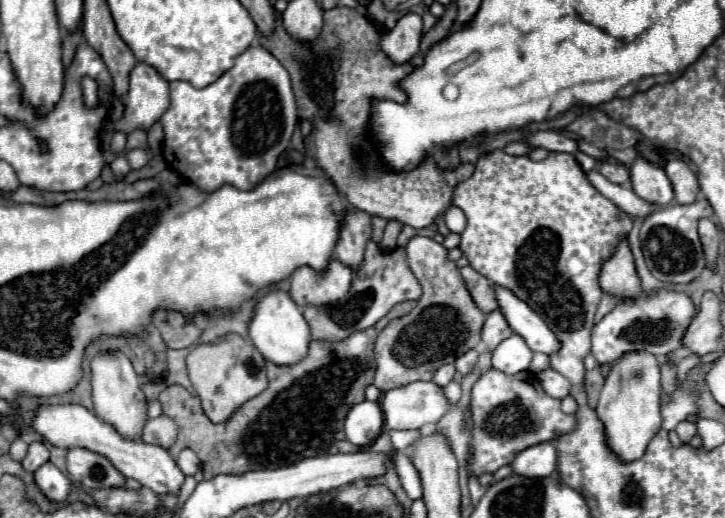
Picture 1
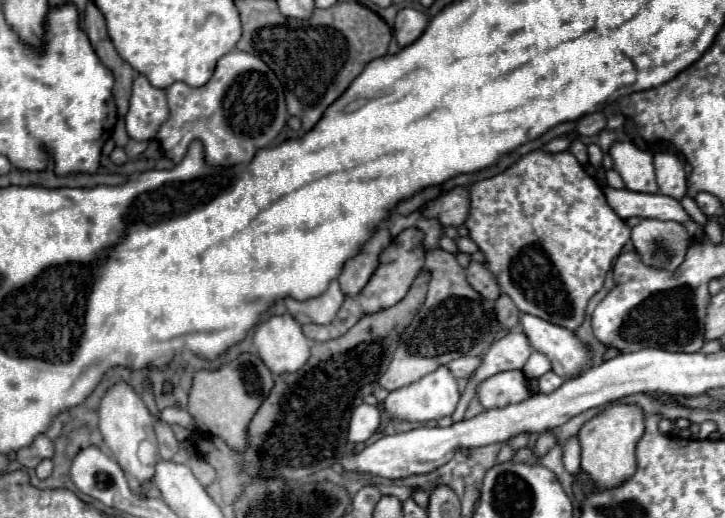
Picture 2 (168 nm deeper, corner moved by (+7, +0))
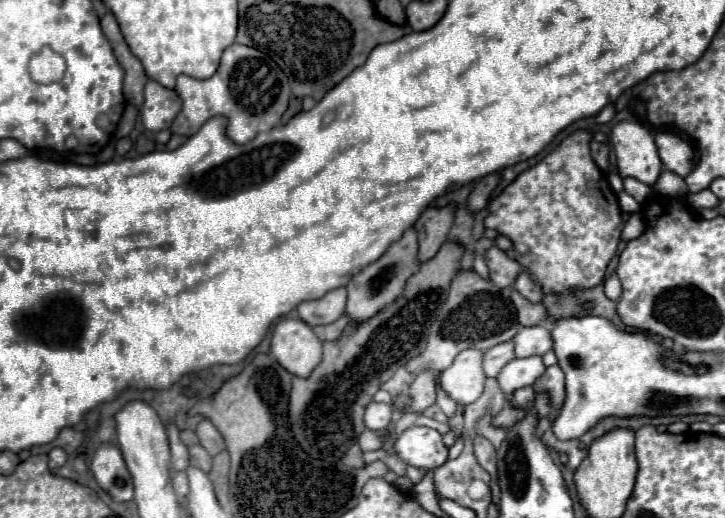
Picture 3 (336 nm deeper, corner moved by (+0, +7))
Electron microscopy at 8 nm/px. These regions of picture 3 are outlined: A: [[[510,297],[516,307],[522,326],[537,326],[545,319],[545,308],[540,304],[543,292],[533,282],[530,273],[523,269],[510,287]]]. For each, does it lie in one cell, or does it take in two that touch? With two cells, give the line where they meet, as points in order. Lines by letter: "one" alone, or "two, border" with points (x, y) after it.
A: two, border (510, 290), (517, 291), (530, 302), (539, 303)

